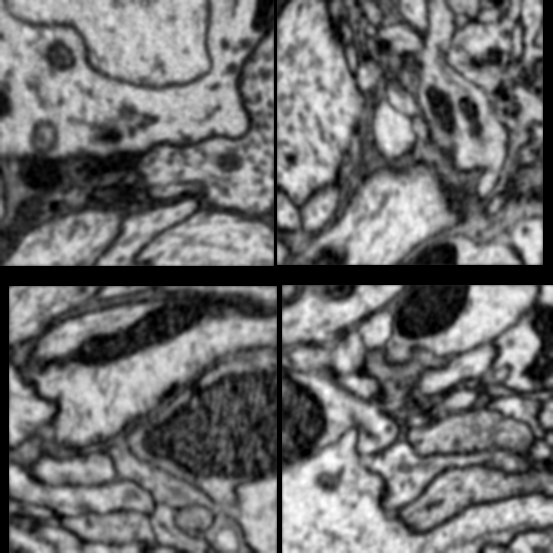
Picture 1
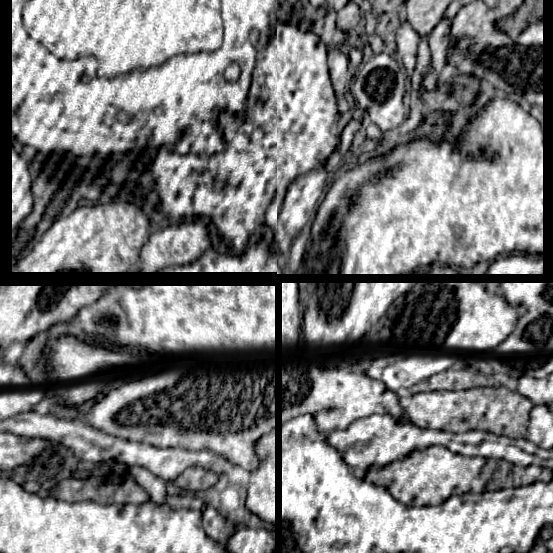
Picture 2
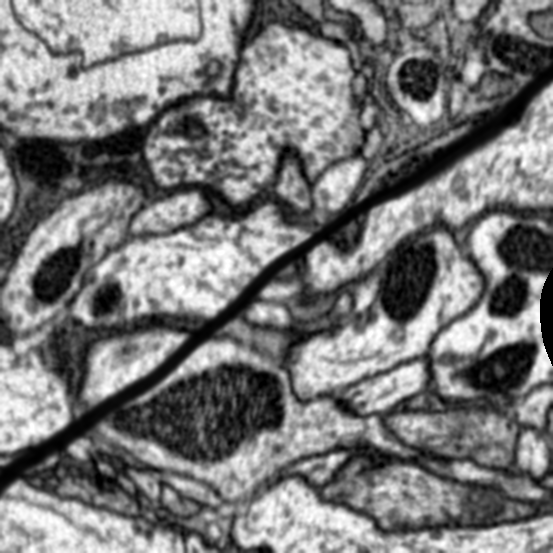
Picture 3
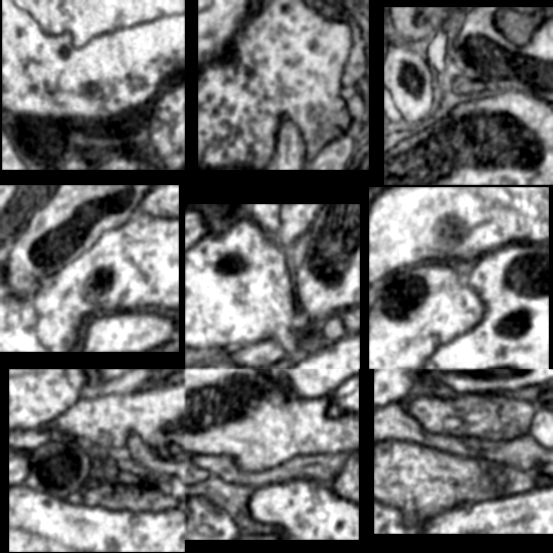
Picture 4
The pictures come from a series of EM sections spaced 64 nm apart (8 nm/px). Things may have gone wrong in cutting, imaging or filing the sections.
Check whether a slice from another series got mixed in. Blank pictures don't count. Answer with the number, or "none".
none

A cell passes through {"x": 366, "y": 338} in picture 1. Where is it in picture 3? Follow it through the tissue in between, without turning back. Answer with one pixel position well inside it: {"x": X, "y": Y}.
{"x": 365, "y": 294}

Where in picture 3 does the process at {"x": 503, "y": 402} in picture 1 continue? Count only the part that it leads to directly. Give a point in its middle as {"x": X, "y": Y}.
{"x": 532, "y": 411}

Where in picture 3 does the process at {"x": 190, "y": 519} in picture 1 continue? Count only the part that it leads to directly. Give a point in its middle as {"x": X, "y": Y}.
{"x": 171, "y": 501}

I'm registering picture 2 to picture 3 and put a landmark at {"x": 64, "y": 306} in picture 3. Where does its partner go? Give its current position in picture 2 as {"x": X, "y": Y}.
{"x": 61, "y": 315}

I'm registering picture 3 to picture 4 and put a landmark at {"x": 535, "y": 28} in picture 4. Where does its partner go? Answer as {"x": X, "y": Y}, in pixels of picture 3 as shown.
{"x": 552, "y": 19}

